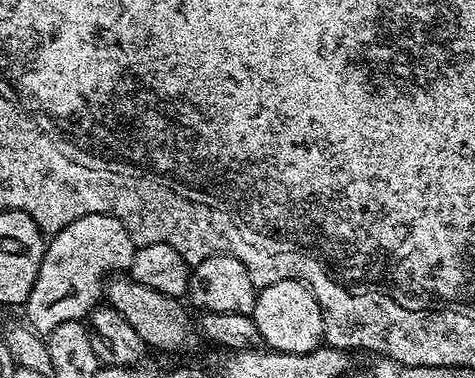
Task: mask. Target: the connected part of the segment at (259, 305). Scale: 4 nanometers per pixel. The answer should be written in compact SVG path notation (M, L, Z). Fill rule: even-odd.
M295 278L277 280L277 284L262 287L255 295L255 307L250 314L261 332L263 346L278 354L304 354L313 352L325 342L325 319L315 293L303 282Z

